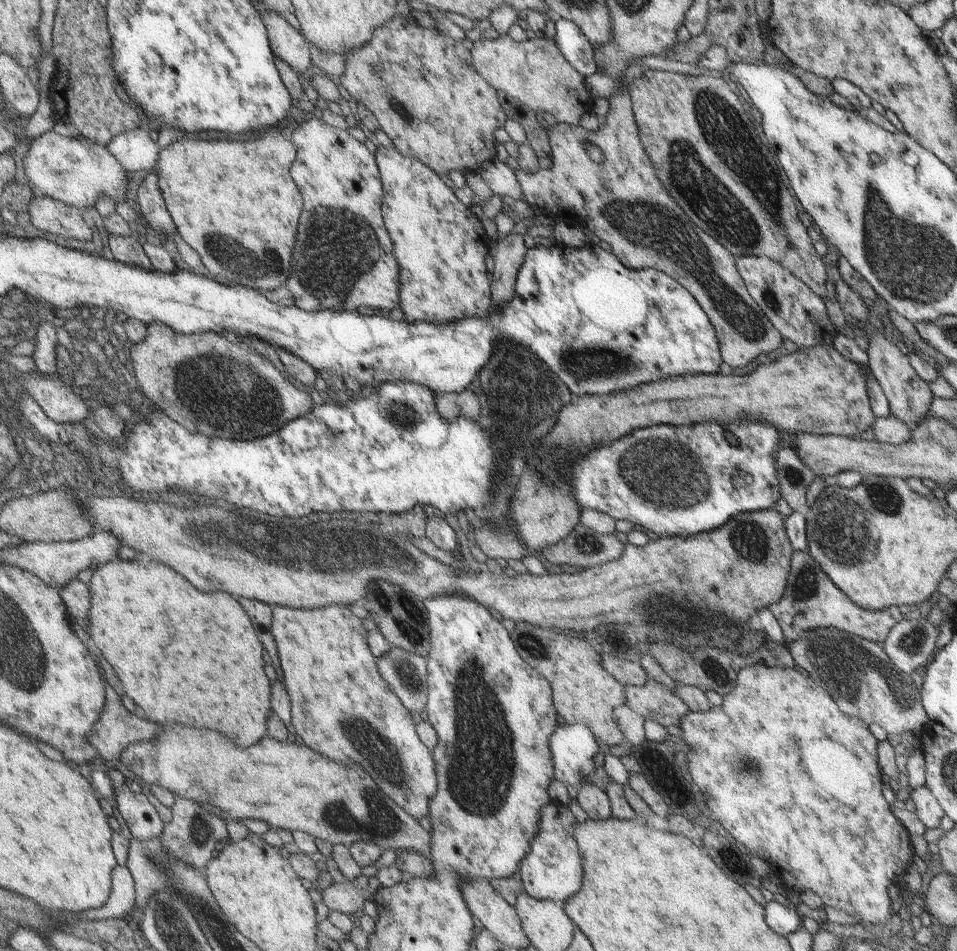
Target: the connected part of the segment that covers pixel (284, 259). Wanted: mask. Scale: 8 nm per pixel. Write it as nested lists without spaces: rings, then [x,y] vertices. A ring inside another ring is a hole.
[[[267,129],[263,138],[251,140],[251,142],[243,142],[243,144],[241,142],[201,142],[201,140],[190,138],[190,136],[195,135],[187,134],[187,136],[183,136],[178,141],[174,140],[171,146],[161,150],[157,165],[160,187],[162,188],[167,208],[178,226],[179,234],[200,255],[203,267],[206,267],[210,274],[218,280],[227,280],[233,282],[233,284],[239,283],[246,287],[253,286],[253,289],[266,293],[281,288],[283,285],[287,286],[292,271],[293,248],[295,248],[299,218],[301,218],[301,212],[303,212],[303,196],[301,196],[301,192],[299,192],[299,188],[297,188],[295,179],[291,174],[291,168],[298,159],[297,145],[293,140],[287,140],[278,129]]]

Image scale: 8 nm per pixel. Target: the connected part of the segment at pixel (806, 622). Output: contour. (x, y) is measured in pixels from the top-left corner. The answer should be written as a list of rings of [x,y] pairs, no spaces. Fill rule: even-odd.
[[[796,551],[791,560],[791,571],[787,579],[784,596],[768,607],[777,621],[783,637],[783,646],[787,641],[796,641],[801,632],[817,628],[830,627],[837,631],[849,632],[851,635],[873,643],[883,643],[891,628],[901,620],[901,612],[897,607],[890,607],[881,611],[869,611],[855,605],[829,577],[822,568],[815,563],[814,558],[806,551]]]

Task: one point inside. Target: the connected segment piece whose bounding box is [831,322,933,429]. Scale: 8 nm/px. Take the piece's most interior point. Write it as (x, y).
(908, 397)

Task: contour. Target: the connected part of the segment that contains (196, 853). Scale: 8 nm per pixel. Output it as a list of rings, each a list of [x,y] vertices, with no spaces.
[[[175,796],[175,804],[172,807],[172,820],[164,826],[163,840],[164,848],[174,855],[175,859],[192,865],[205,872],[208,862],[217,855],[215,846],[223,839],[227,839],[227,826],[221,821],[223,816],[209,814],[201,810],[191,799]]]

